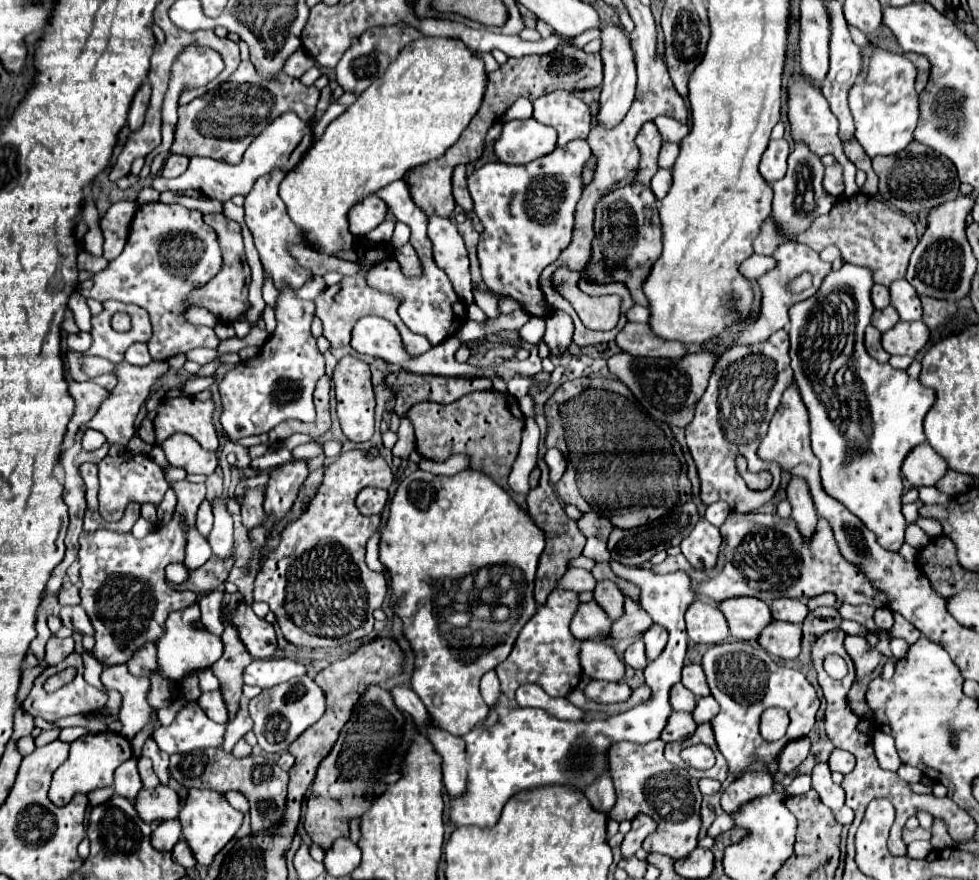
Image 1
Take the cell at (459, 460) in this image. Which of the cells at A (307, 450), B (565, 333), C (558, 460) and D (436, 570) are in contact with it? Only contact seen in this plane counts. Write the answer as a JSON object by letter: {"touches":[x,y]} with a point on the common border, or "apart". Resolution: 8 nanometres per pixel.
{"A":"apart","B":"apart","C":"apart","D":{"touches":[440,474]}}

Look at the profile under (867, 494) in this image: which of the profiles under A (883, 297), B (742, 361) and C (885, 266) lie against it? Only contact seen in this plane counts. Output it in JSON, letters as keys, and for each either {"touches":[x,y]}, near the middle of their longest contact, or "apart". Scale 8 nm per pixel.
{"A":{"touches":[871,297]},"B":{"touches":[789,357]},"C":{"touches":[863,266]}}

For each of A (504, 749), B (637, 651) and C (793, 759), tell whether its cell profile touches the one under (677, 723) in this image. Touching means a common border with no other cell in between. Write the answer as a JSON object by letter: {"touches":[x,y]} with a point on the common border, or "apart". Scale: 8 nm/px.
{"A":{"touches":[665,724]},"B":"apart","C":"apart"}

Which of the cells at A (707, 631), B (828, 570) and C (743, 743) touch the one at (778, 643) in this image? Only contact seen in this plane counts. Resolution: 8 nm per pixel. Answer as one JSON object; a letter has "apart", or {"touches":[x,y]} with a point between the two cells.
{"A":"apart","B":"apart","C":{"touches":[767,652]}}

